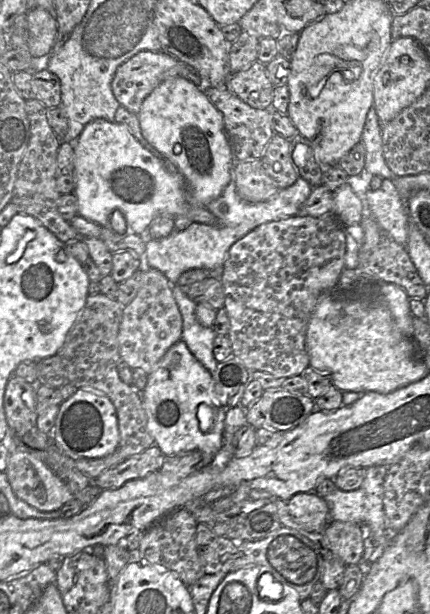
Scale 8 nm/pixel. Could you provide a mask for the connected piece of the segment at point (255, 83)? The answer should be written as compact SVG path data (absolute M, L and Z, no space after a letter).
M257 60L246 69L231 74L225 87L253 108L272 109L275 86L268 78L266 66Z

